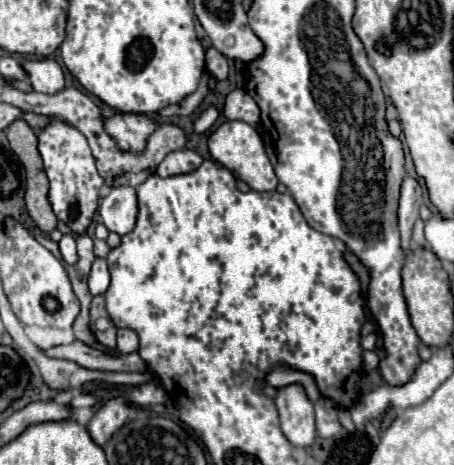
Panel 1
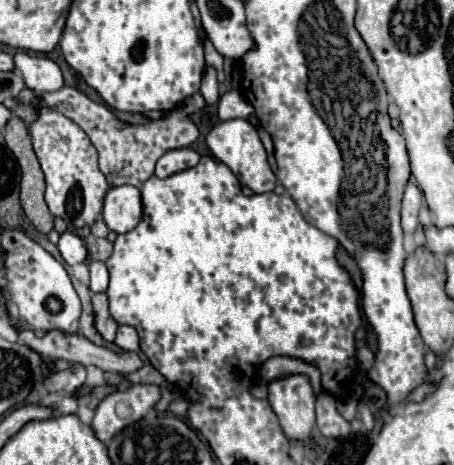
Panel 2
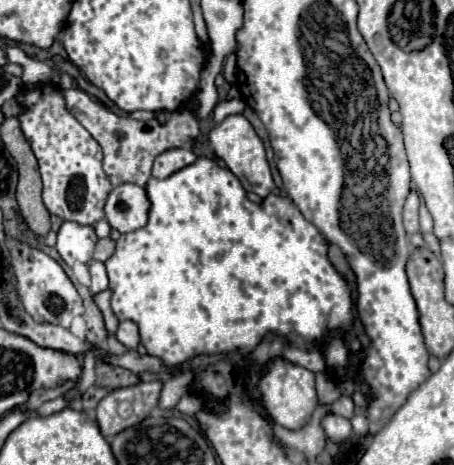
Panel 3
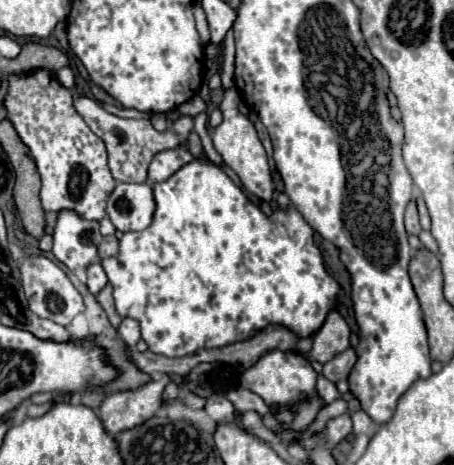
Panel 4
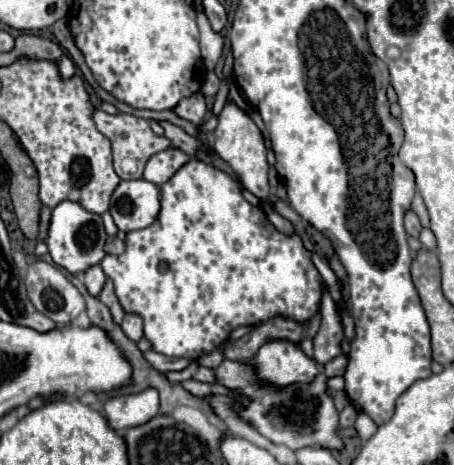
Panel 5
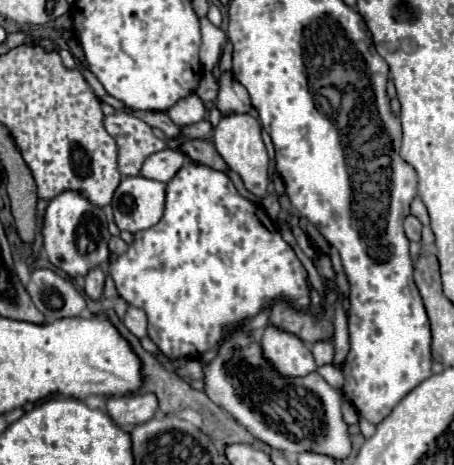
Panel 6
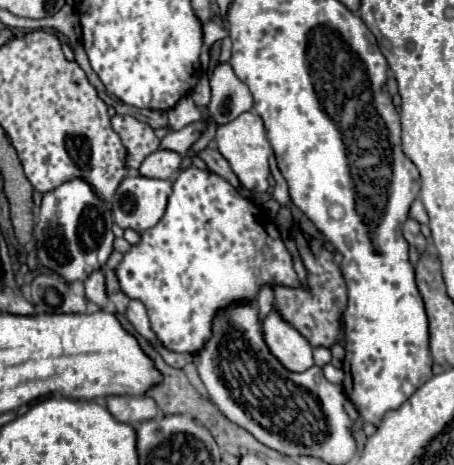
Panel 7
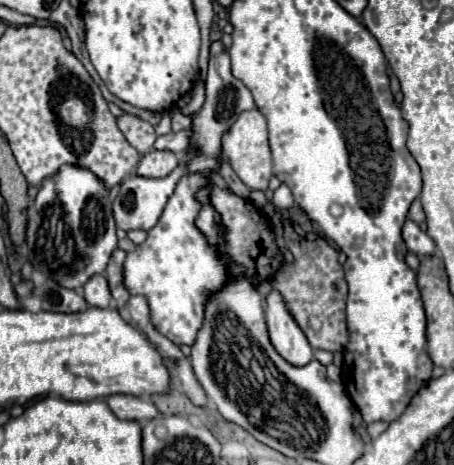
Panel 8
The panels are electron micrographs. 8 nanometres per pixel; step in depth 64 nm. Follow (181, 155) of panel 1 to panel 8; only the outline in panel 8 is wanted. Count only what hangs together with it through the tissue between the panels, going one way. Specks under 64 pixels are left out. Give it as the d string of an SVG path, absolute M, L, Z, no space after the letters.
M150 150L148 154L142 156L138 162L138 176L144 178L164 178L168 176L174 168L178 166L178 158L174 152L160 152L160 150Z

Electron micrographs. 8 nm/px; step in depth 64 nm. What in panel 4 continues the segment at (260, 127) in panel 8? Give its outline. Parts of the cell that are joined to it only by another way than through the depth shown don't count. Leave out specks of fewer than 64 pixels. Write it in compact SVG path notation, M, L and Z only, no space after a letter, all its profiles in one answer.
M228 88L226 94L224 94L224 100L220 104L220 110L224 114L224 120L218 128L214 128L212 132L212 142L214 142L214 148L218 150L218 154L224 158L226 166L230 166L240 182L244 184L244 188L258 196L260 200L272 200L274 196L274 184L272 184L272 176L270 176L270 166L268 166L268 158L266 158L266 150L254 130L254 124L238 110L238 104L240 104L240 94L236 88Z

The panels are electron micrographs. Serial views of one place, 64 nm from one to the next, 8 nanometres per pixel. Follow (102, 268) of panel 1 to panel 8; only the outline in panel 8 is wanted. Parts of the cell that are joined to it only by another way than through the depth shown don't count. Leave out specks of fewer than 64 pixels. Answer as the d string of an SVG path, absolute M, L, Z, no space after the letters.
M96 274L84 284L84 298L90 306L96 306L96 308L110 306L110 292L108 292L108 282L104 274Z

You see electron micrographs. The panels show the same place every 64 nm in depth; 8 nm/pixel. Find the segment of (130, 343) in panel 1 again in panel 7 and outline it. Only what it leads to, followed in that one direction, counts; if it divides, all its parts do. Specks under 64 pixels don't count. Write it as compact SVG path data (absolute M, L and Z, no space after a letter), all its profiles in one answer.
M130 300L128 310L126 310L126 318L128 318L128 322L134 326L134 330L136 330L140 336L144 336L146 340L154 340L154 332L150 330L148 314L146 314L146 308L144 308L142 302Z

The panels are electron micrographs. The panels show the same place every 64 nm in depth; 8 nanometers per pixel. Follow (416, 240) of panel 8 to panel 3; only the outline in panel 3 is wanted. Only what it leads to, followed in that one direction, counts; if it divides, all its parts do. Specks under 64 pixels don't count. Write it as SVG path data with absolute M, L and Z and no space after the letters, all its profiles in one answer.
M410 190L406 204L404 204L404 228L408 234L418 232L418 206L420 206L420 196L416 190Z

